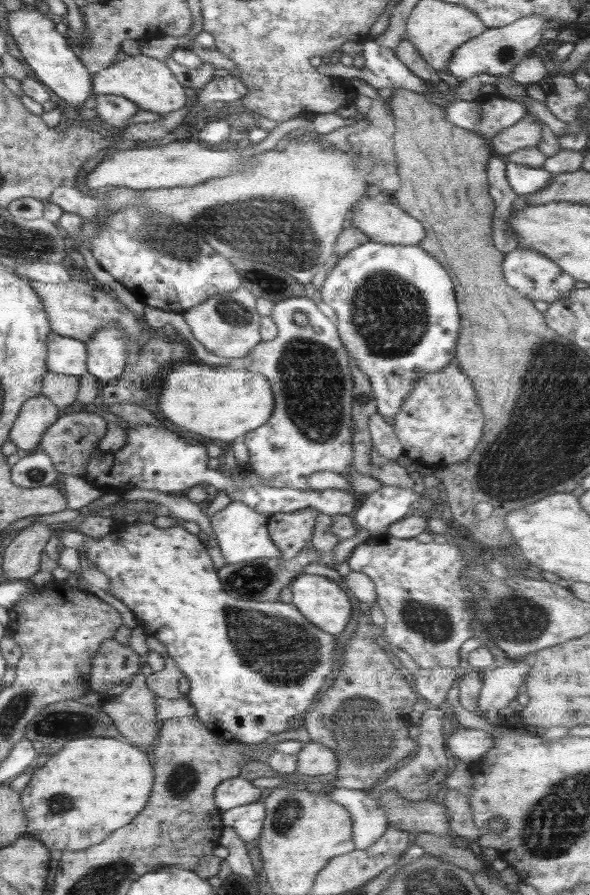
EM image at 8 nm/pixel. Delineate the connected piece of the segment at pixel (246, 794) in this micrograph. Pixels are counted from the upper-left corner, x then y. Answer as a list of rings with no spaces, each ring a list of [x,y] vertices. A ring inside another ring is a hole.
[[[236,776],[218,784],[213,795],[219,811],[224,812],[236,806],[260,801],[265,793],[262,788],[252,785],[251,781]]]

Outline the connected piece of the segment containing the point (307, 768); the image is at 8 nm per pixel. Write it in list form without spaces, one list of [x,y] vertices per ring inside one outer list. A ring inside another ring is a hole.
[[[317,742],[304,744],[297,753],[297,770],[299,774],[306,776],[322,776],[339,770],[338,758],[330,748]]]

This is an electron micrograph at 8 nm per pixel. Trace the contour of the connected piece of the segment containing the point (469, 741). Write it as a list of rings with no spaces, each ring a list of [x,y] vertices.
[[[457,727],[452,734],[447,735],[446,743],[456,759],[475,764],[494,748],[492,734],[482,730],[472,730]]]

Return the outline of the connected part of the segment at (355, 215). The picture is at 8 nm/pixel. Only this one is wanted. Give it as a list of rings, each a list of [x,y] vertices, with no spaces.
[[[360,196],[348,218],[354,228],[364,232],[369,241],[380,244],[413,245],[424,241],[425,228],[418,221],[403,212],[396,203],[381,203],[368,196]]]

